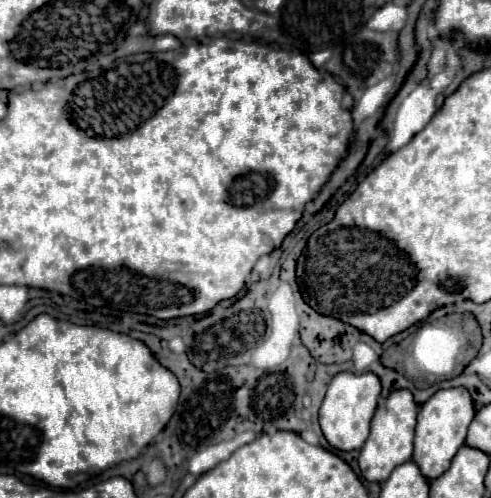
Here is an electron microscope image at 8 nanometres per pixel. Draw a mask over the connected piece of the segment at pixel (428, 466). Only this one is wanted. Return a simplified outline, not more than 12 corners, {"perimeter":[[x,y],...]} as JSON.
{"perimeter":[[463,388],[421,404],[413,462],[427,480],[451,466],[475,418]]}

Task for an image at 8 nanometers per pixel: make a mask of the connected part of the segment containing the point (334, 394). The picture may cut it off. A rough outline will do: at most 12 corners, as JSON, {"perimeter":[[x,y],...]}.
{"perimeter":[[339,372],[319,424],[337,450],[359,450],[381,396],[373,372]]}

